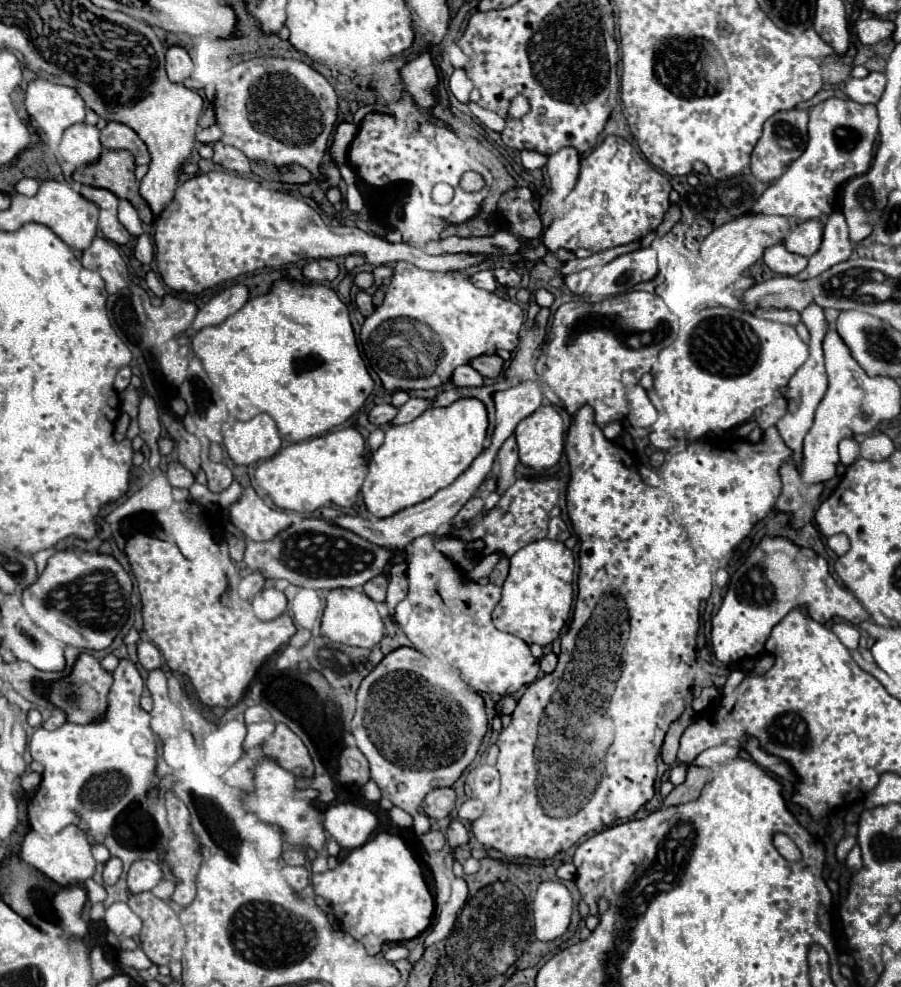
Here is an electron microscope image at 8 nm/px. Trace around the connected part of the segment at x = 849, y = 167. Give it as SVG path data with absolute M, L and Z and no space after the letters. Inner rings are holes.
M828 98L810 110L808 122L808 146L804 154L790 164L790 168L774 180L766 192L756 200L752 212L780 214L796 218L818 218L828 216L834 208L836 190L852 176L860 176L870 168L872 150L878 136L878 114L874 104L858 104L842 98ZM838 126L850 128L856 134L852 150L842 150L836 142L834 130Z

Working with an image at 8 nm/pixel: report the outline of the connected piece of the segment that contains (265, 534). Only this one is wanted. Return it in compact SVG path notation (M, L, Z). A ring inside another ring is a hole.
M248 486L240 500L228 508L230 522L246 534L248 540L270 540L280 530L290 526L290 518L282 510L264 504L252 486Z

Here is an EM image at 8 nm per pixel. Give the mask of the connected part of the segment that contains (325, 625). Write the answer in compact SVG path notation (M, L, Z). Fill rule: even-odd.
M336 588L330 590L326 596L326 608L322 616L322 634L328 636L332 642L372 648L384 636L384 624L378 612L378 606L364 594L354 588Z

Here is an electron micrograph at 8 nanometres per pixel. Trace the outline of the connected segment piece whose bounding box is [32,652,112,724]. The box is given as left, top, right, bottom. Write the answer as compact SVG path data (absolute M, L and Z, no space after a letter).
M82 652L78 656L78 660L74 662L72 672L66 678L52 680L52 682L34 680L32 686L34 686L34 694L44 698L54 708L62 710L66 714L68 722L72 722L72 724L90 724L90 722L100 720L100 716L104 716L104 712L108 708L108 690L112 686L112 674L108 670L104 670L92 654Z

